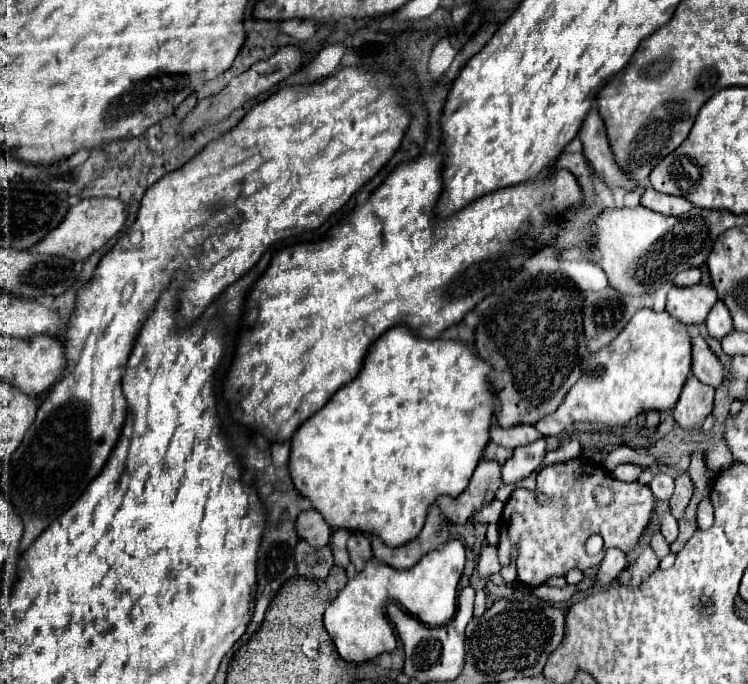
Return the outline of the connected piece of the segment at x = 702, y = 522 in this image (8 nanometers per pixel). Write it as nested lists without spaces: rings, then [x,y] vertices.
[[[704,498],[700,504],[698,504],[698,530],[706,530],[712,526],[714,522],[714,514],[712,514],[712,504],[710,504],[710,498]]]

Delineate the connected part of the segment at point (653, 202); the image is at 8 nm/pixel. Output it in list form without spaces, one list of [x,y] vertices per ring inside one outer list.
[[[646,188],[646,192],[642,194],[642,206],[666,216],[684,216],[692,208],[692,204],[686,198],[662,194],[654,188]]]

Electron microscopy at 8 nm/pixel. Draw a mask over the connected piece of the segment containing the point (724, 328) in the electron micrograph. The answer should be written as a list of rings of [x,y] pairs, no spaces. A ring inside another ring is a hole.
[[[718,300],[708,318],[706,318],[706,326],[708,326],[708,332],[714,336],[714,338],[724,338],[730,330],[732,330],[732,318],[730,318],[730,312],[726,310],[724,302]]]

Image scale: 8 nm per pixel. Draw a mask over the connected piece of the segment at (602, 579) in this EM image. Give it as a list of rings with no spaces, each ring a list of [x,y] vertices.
[[[608,550],[606,558],[602,560],[602,564],[594,576],[594,586],[602,588],[602,586],[608,586],[610,582],[614,582],[618,578],[618,574],[626,568],[626,564],[628,564],[628,558],[624,552]]]

